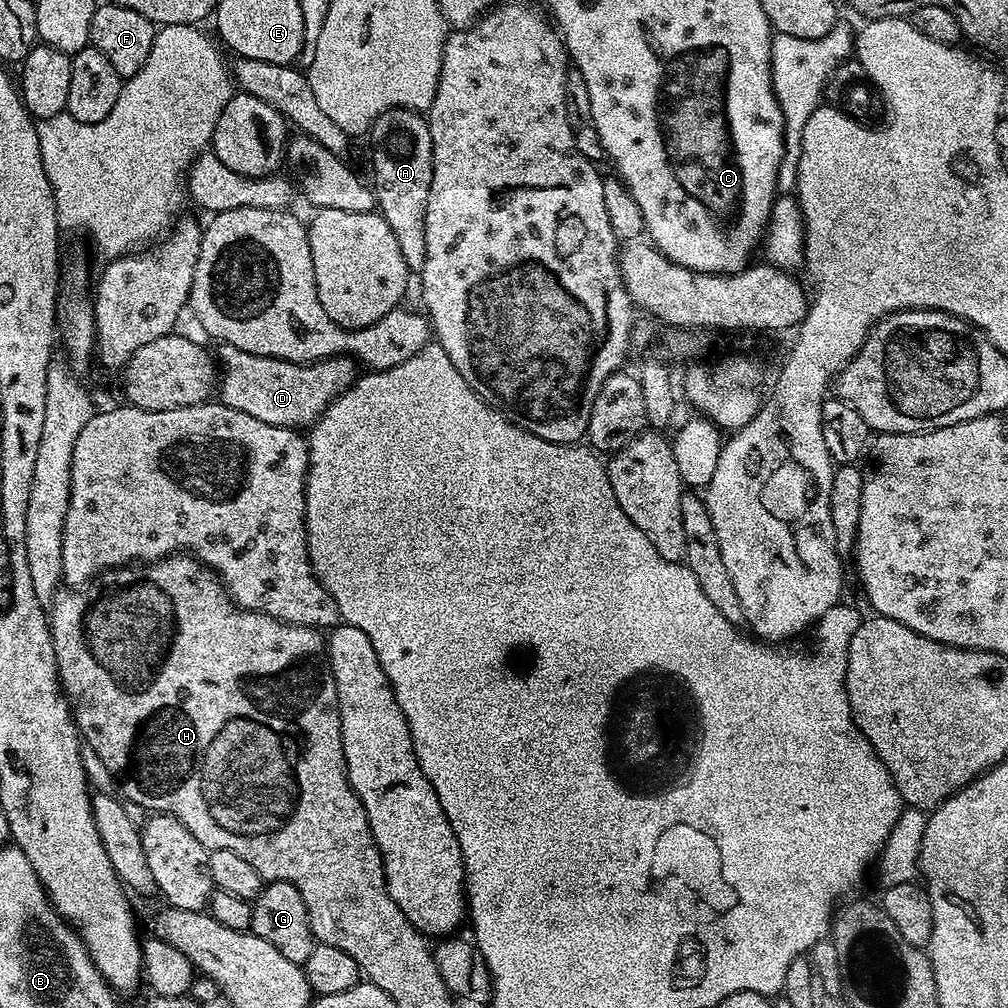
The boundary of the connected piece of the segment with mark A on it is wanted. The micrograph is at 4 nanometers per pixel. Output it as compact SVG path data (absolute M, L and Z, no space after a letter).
M392 108L373 122L371 136L378 211L390 230L394 230L398 250L402 250L402 262L406 262L409 273L418 274L426 262L426 202L432 181L432 139L428 121L410 108Z

